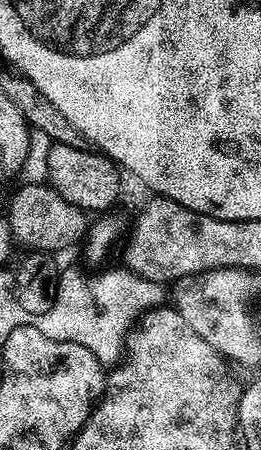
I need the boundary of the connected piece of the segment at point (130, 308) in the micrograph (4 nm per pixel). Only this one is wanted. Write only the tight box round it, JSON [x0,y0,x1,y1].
[41,270,168,365]

